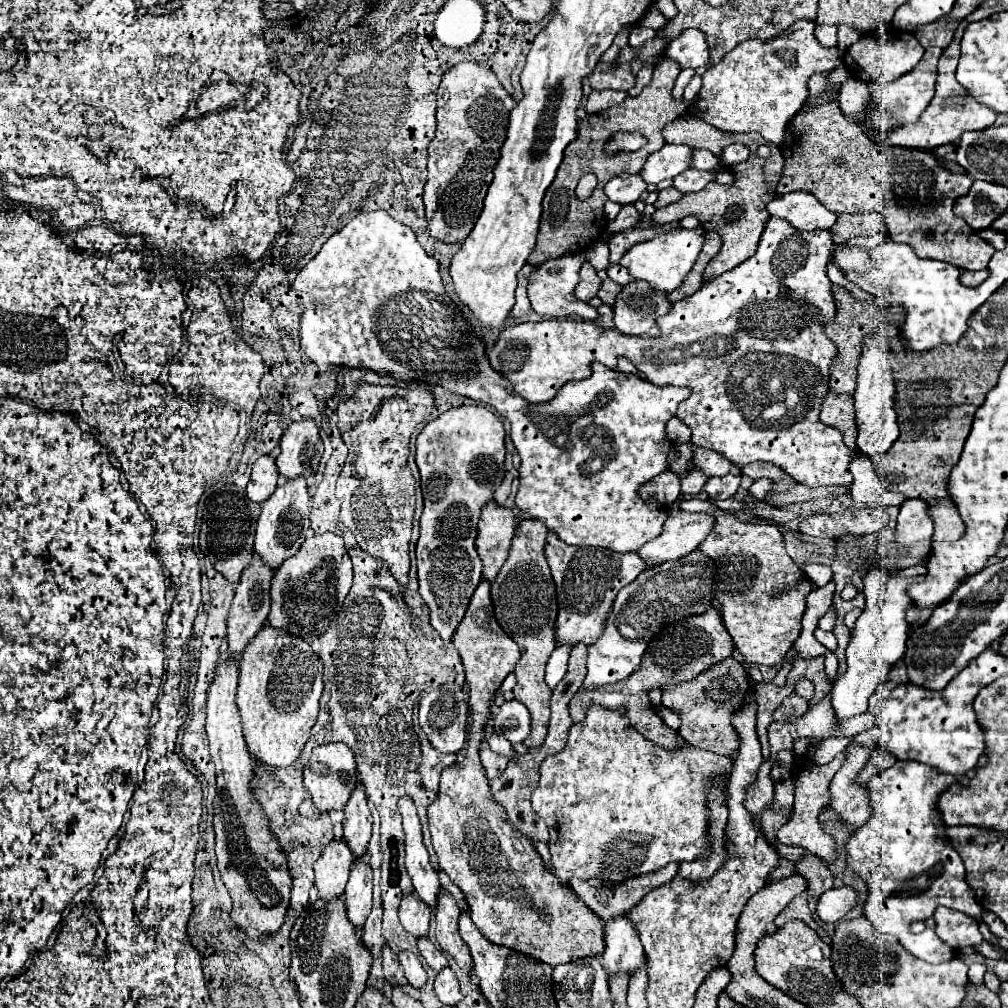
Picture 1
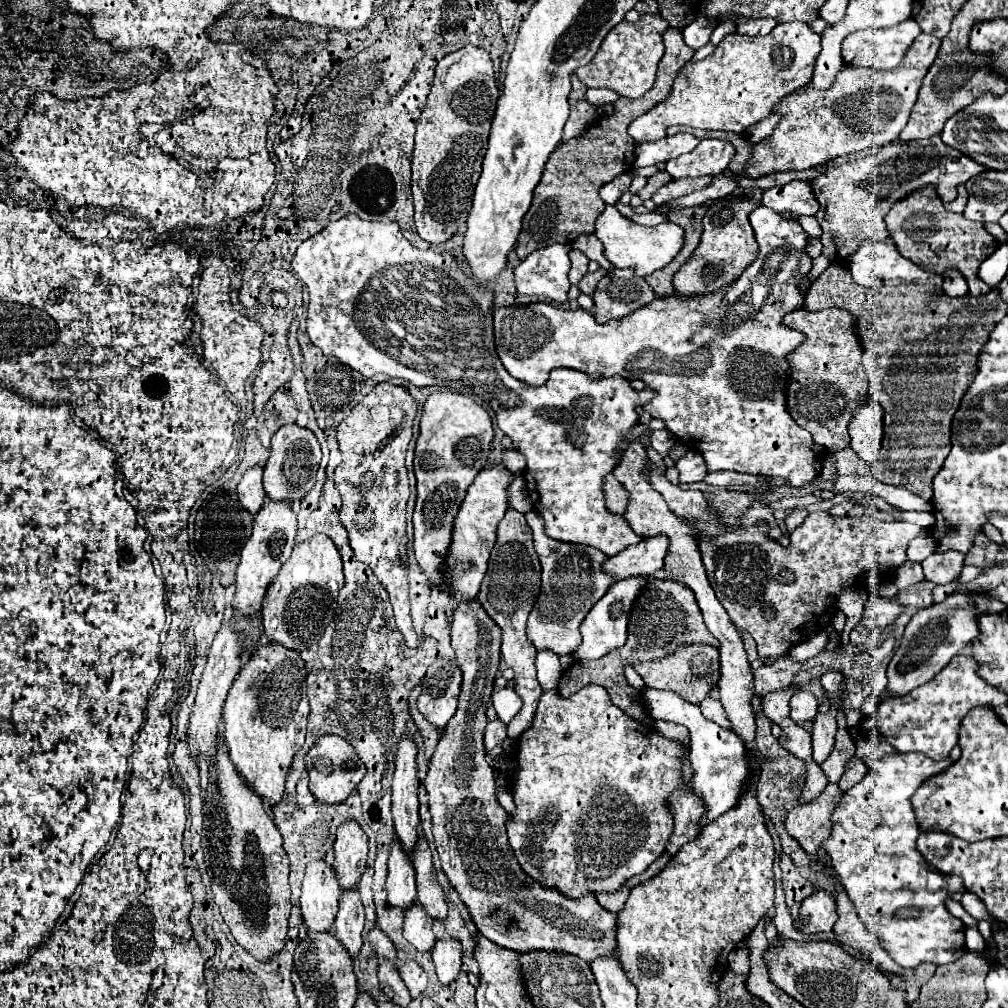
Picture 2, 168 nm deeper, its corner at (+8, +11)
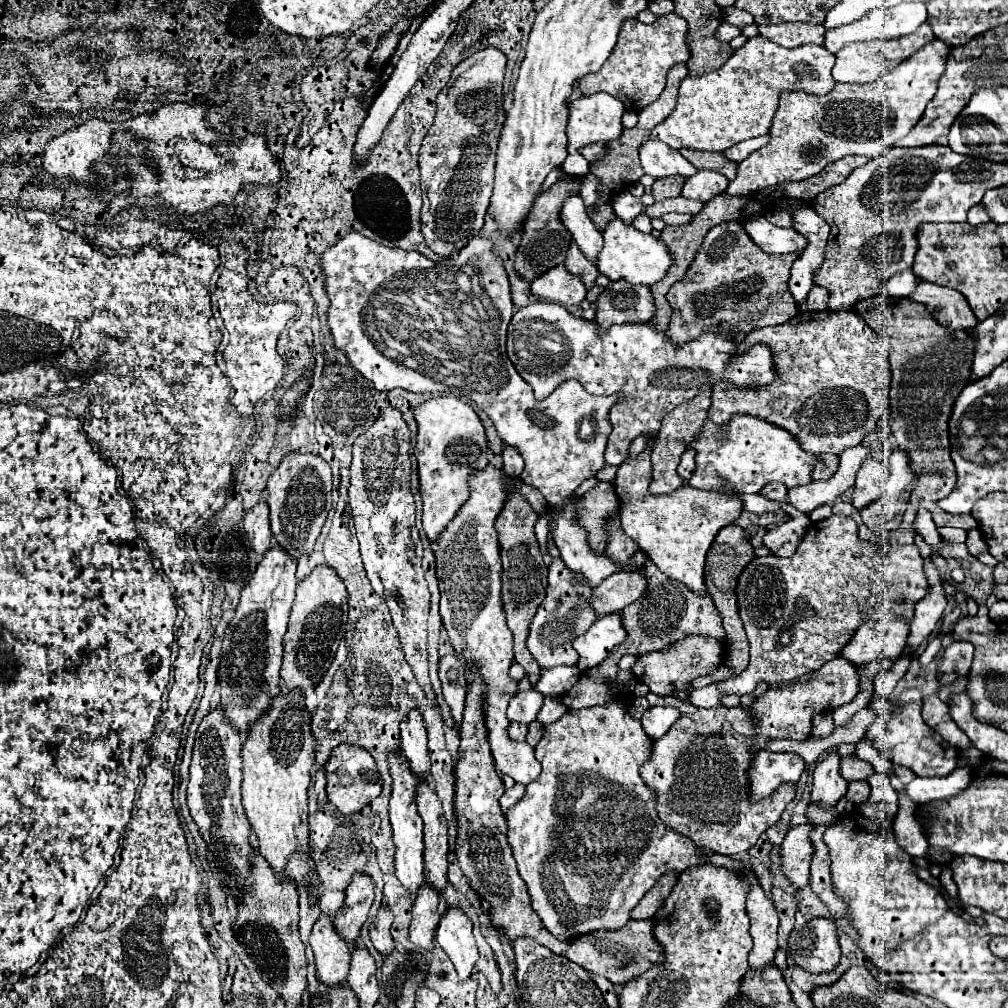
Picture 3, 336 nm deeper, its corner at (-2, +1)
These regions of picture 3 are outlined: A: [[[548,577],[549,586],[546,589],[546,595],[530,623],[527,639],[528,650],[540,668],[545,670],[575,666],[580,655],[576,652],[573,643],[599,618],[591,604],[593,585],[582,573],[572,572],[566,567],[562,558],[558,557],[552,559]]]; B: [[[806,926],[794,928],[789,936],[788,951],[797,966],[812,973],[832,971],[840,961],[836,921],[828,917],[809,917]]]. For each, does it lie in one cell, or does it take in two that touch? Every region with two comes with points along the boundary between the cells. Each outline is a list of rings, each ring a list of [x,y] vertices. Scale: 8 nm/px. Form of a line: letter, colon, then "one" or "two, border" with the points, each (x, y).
A: one
B: one

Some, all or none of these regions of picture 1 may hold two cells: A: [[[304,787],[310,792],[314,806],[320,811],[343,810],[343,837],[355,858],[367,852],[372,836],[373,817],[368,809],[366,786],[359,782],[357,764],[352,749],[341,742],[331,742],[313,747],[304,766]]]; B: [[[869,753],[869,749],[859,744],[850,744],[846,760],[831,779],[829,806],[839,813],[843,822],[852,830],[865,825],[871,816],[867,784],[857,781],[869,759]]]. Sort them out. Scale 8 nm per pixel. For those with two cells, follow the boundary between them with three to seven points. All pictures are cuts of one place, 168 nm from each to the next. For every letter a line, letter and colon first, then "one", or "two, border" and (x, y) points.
A: two, border (359, 782), (352, 789), (343, 810)
B: one

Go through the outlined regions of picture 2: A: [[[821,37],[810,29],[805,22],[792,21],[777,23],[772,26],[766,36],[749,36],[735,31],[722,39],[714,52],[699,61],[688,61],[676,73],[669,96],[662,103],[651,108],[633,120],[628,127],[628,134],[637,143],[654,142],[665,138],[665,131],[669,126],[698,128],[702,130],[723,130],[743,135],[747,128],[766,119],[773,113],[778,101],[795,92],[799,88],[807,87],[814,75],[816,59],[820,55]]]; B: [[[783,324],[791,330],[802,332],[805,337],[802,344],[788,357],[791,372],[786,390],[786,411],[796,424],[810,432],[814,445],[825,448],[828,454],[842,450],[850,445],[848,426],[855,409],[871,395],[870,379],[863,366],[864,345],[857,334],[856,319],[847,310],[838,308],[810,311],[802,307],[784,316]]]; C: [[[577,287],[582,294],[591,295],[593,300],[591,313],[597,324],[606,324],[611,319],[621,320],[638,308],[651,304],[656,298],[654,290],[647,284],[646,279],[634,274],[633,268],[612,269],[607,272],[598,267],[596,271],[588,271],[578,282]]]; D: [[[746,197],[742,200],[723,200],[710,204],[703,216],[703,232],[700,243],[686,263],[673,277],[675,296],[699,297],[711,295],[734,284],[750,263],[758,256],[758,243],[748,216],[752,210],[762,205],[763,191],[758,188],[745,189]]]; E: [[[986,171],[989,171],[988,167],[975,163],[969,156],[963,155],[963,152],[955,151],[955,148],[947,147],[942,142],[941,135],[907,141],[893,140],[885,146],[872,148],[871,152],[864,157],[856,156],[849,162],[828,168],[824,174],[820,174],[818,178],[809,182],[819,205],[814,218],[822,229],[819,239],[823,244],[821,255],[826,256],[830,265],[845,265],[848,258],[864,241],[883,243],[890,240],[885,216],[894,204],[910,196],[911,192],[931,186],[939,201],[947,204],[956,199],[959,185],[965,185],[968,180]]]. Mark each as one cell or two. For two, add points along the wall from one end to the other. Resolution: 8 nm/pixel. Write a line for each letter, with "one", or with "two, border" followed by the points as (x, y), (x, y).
A: one
B: one
C: two, border (607, 272), (597, 282), (592, 294)
D: one
E: one

